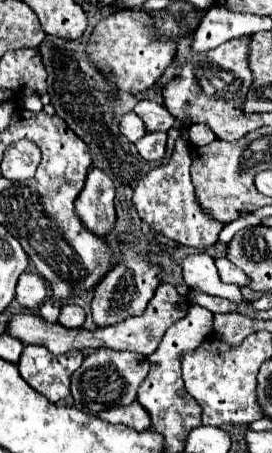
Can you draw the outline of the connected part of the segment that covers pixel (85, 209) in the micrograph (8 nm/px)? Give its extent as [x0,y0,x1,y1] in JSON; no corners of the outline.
[75,168,115,236]

